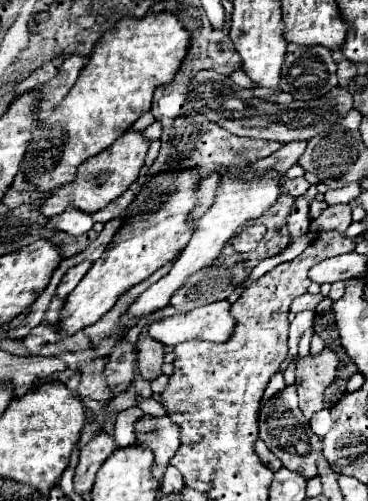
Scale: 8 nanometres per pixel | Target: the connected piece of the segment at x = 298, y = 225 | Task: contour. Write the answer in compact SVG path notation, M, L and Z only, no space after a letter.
M311 185L307 195L303 195L301 199L295 201L295 205L293 205L293 209L291 209L289 217L287 217L287 227L291 231L291 239L297 239L297 237L307 233L309 221L311 221L311 217L309 217L309 203L311 203L311 199L315 199L315 195L317 195L317 187Z

